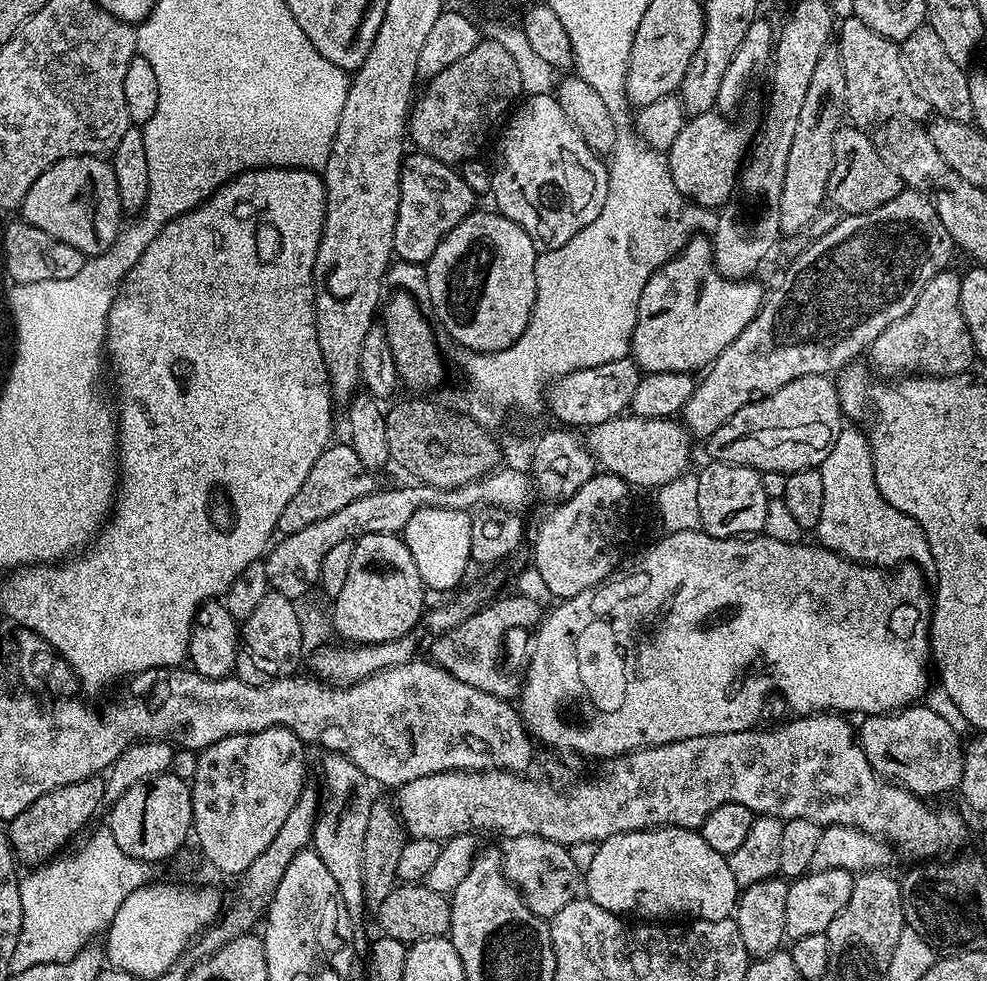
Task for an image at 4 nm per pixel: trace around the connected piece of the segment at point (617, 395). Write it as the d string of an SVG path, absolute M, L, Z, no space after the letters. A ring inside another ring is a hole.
M625 358L559 376L551 381L547 389L546 408L552 411L552 416L556 419L553 421L561 425L571 426L576 430L593 428L598 426L598 422L606 422L615 416L623 416L629 411L634 390L638 390L641 375L642 369L636 365L636 361Z

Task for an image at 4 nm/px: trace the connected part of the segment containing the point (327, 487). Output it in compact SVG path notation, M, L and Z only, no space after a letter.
M333 443L321 454L318 462L314 462L314 467L310 469L306 482L302 482L298 494L294 494L294 498L290 498L290 503L282 510L282 518L278 518L278 529L284 536L294 534L306 526L314 526L314 522L330 518L330 514L342 510L342 506L349 505L351 500L377 490L378 482L372 477L375 475L365 464L354 459L351 443L343 443Z

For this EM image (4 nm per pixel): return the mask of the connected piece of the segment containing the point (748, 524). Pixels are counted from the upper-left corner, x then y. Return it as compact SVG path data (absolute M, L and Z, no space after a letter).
M708 462L698 472L698 514L700 528L718 538L747 538L763 533L768 495L759 472L737 464Z

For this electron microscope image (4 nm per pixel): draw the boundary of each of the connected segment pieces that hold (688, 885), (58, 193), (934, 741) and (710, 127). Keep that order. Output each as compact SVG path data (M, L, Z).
M644 828L641 832L623 832L599 841L596 844L594 858L583 873L582 884L585 889L588 887L587 899L593 900L598 906L602 906L602 910L610 910L616 916L625 918L639 918L644 922L668 922L673 918L687 918L689 921L726 920L735 913L738 899L738 885L734 882L734 874L730 874L728 857L718 854L718 850L714 850L708 845L706 838L702 838L699 831L691 828Z
M71 156L50 166L50 170L43 172L38 182L30 186L22 205L23 212L23 223L46 230L46 234L58 238L58 242L66 242L66 246L74 246L74 250L88 258L110 250L122 232L116 175L111 163L99 156Z
M909 706L907 708L900 709L898 712L886 712L882 716L864 716L861 721L860 728L858 724L858 739L860 741L860 745L862 746L862 750L866 754L866 758L870 762L870 766L876 771L877 776L904 788L906 791L912 792L921 798L933 798L932 796L940 796L943 792L955 793L957 789L959 789L960 783L962 782L965 751L962 747L962 737L958 735L957 732L952 729L940 715L934 714L934 710L930 710L926 706Z
M715 111L707 112L705 116L691 117L685 123L684 129L674 138L674 146L666 153L670 174L674 178L674 186L693 205L699 206L705 210L716 210L728 203L732 199L737 187L738 177L742 172L742 165L746 160L746 153L750 148L750 136L743 132L736 124L731 124L728 120L716 116Z

